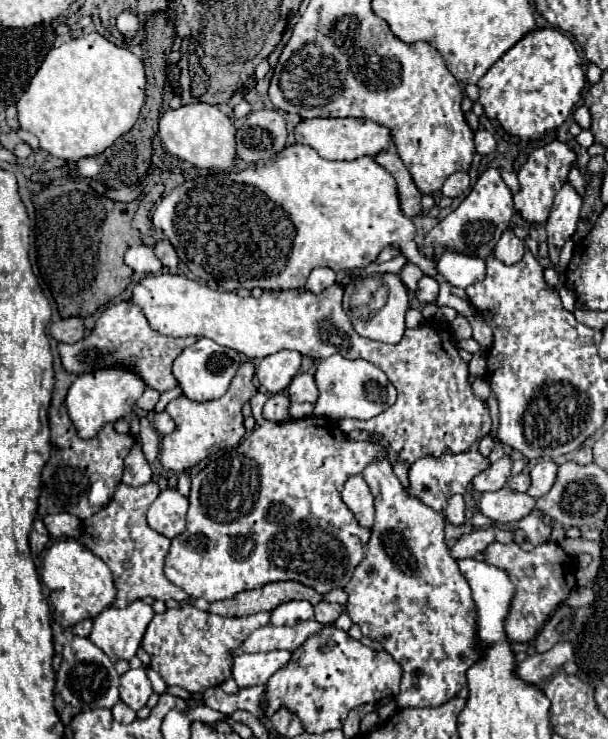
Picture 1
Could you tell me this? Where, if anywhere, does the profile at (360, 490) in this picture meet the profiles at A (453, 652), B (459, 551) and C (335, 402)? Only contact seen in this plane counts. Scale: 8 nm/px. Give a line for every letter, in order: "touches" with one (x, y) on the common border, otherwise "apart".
A: touches (373, 499)
B: apart
C: apart

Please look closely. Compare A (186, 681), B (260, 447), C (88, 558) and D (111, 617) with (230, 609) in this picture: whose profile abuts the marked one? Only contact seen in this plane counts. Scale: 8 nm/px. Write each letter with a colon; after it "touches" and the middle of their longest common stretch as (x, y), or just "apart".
A: touches (238, 616)
B: touches (269, 583)
C: apart
D: apart

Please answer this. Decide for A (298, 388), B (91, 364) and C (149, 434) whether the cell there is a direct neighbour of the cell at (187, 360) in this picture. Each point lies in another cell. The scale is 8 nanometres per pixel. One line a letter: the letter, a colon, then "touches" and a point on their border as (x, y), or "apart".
A: apart
B: touches (176, 358)
C: apart

